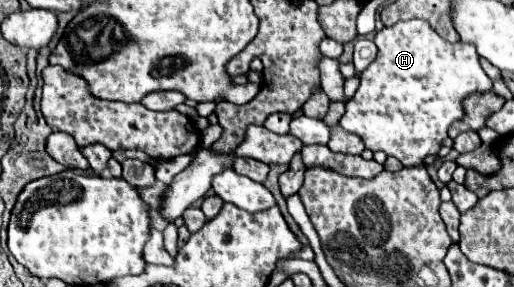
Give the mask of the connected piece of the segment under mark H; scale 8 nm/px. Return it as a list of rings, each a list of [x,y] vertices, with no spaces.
[[[408,20],[382,28],[374,44],[378,46],[378,56],[360,74],[360,86],[354,98],[346,102],[346,114],[338,120],[338,126],[360,136],[370,150],[382,150],[386,156],[398,158],[404,166],[422,166],[426,156],[440,152],[452,122],[464,118],[464,98],[474,92],[492,90],[492,80],[482,70],[480,56],[472,44],[462,40],[454,44],[446,42],[424,20]]]

